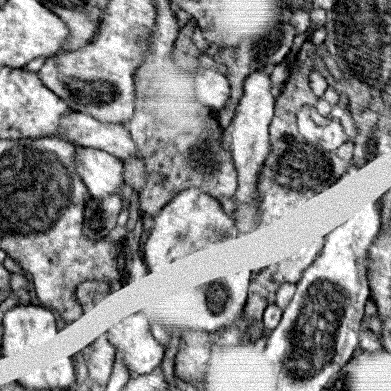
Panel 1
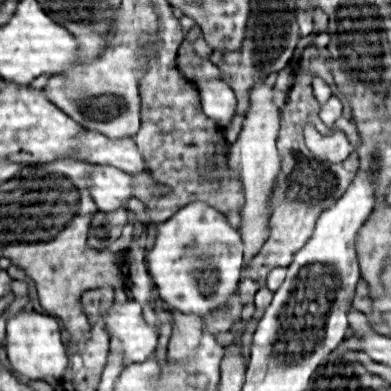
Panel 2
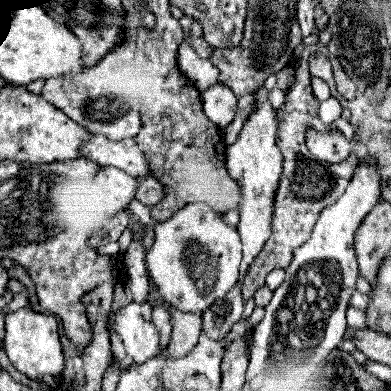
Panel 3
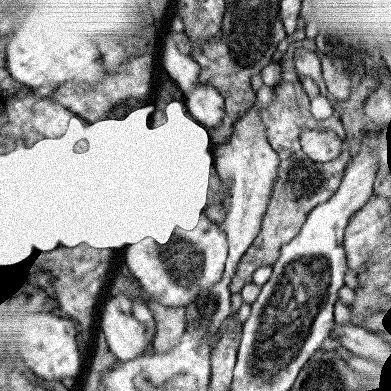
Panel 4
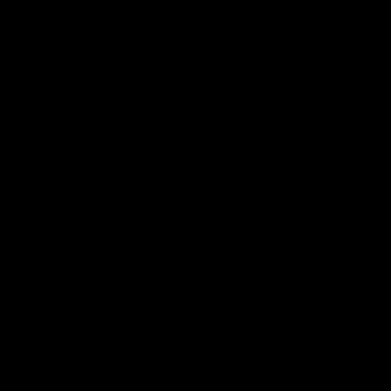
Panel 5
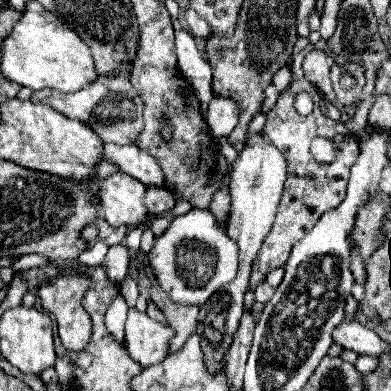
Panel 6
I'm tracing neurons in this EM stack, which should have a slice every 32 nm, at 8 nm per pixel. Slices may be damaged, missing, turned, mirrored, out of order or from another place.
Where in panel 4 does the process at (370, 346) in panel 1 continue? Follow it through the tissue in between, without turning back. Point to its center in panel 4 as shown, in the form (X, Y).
(342, 313)

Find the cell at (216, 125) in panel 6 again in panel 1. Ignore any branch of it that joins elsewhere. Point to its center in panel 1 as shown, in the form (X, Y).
(211, 87)

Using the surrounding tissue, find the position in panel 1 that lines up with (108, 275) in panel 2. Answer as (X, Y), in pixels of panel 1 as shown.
(104, 266)

